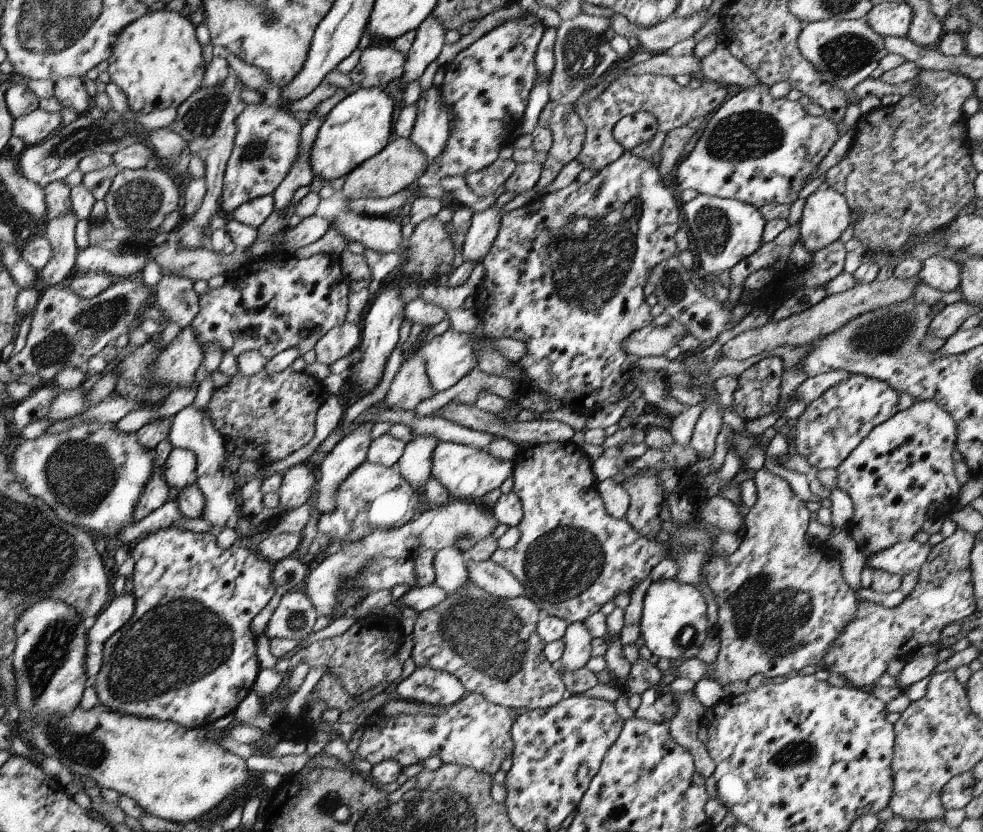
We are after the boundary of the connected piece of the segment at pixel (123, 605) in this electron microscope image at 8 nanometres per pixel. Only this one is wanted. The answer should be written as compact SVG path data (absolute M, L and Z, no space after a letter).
M133 594L113 596L113 600L109 602L109 606L103 608L103 612L97 614L89 622L87 644L91 644L91 642L101 642L103 644L121 626L125 626L125 622L129 622L129 618L133 616L133 612L135 612L135 598L133 598Z

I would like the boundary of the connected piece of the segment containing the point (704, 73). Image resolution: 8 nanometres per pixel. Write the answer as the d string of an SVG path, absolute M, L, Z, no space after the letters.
M719 42L711 54L701 58L699 66L701 80L709 80L725 88L731 84L741 88L753 88L755 84L759 84L757 76L743 62L739 62L723 42Z

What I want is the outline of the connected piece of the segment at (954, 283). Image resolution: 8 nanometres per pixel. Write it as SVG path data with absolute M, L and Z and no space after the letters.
M931 256L921 262L921 270L917 272L919 282L941 290L951 292L959 288L961 282L961 262L943 256Z

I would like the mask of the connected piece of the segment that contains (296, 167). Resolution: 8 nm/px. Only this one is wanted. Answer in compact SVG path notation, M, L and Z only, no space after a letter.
M309 112L309 122L301 128L301 140L299 140L299 152L287 172L287 176L279 182L279 186L275 188L275 192L271 194L275 204L273 210L275 212L285 212L291 206L291 196L299 186L309 186L313 180L313 172L311 172L311 162L309 162L309 152L311 146L315 144L315 136L319 126L323 124L323 118L315 118L313 112Z

